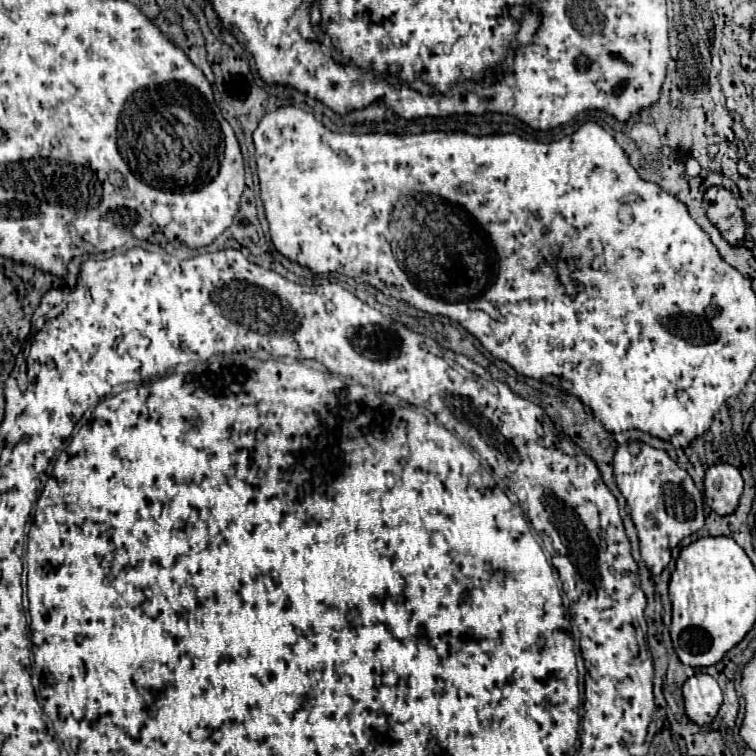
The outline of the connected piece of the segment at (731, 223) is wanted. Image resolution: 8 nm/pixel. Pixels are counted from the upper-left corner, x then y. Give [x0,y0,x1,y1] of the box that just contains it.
[703,186,747,244]

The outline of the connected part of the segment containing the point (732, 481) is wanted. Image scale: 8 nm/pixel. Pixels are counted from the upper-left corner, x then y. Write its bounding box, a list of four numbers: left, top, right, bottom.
[705,464,743,516]

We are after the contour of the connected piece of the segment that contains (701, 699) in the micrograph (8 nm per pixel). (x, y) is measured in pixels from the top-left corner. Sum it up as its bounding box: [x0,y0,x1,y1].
[683,674,723,724]

